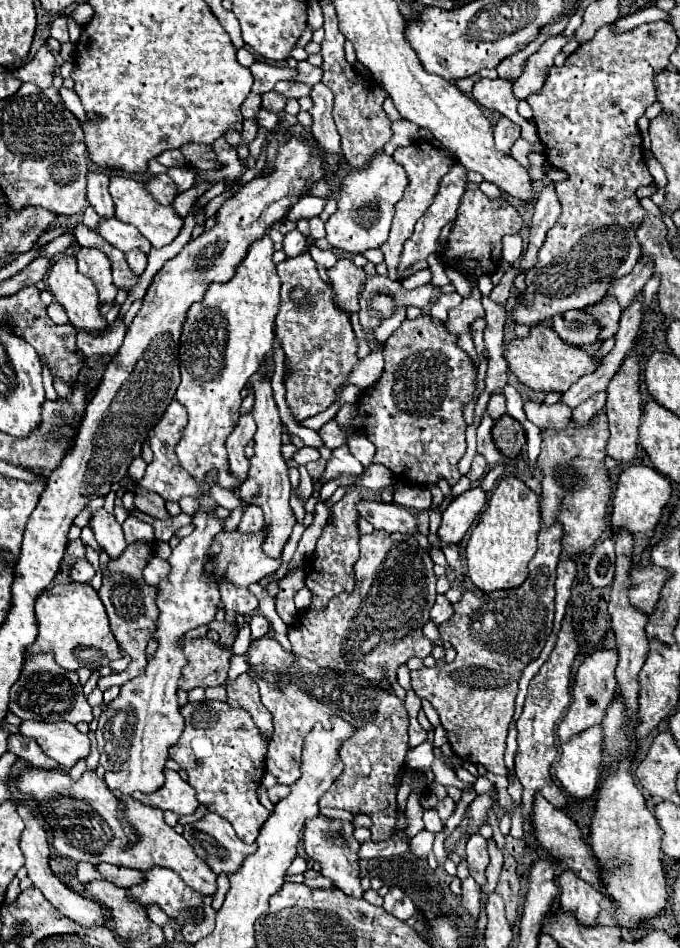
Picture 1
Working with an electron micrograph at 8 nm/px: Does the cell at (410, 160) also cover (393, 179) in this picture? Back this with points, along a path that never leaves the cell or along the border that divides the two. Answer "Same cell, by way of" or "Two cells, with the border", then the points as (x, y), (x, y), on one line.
Two cells, with the border (380, 248), (380, 245), (385, 243), (388, 238), (396, 203), (403, 197), (404, 191), (409, 185), (406, 170), (393, 156)

